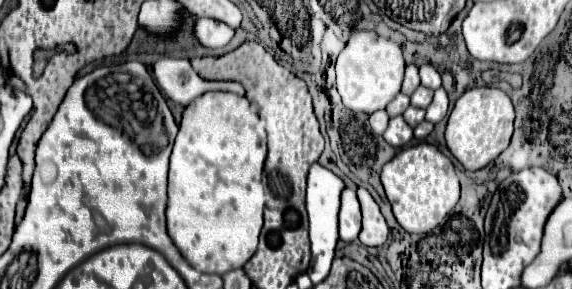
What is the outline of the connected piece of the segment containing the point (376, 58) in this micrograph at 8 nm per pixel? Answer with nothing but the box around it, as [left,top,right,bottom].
[335,30,405,114]

